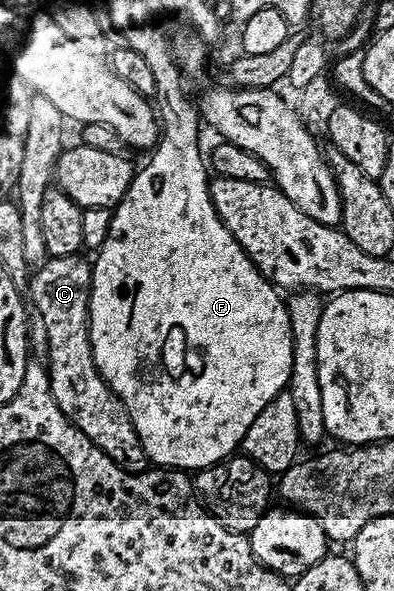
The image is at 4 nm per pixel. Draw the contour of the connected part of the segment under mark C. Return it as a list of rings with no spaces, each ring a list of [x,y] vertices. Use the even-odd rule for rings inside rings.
[[[74,255],[72,257],[49,257],[48,260],[38,268],[42,269],[39,270],[38,273],[34,272],[32,274],[31,280],[27,285],[27,293],[29,291],[30,295],[33,296],[33,305],[37,308],[34,309],[36,316],[41,317],[43,319],[43,327],[47,327],[47,347],[49,348],[47,360],[49,362],[51,389],[55,395],[55,403],[59,403],[59,407],[67,414],[69,420],[79,427],[79,431],[83,431],[83,435],[90,437],[116,465],[121,466],[122,469],[126,469],[128,473],[143,473],[147,468],[147,458],[145,448],[142,447],[139,435],[135,431],[135,423],[131,423],[131,415],[127,411],[125,404],[121,402],[121,398],[117,397],[113,388],[101,378],[101,372],[97,370],[97,364],[93,358],[93,348],[91,347],[91,339],[89,338],[89,292],[93,286],[93,266],[88,260],[85,262],[83,258],[84,256],[81,255]]]

